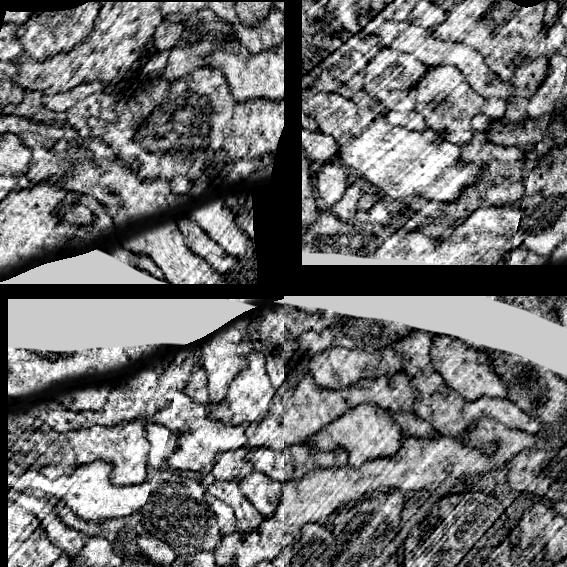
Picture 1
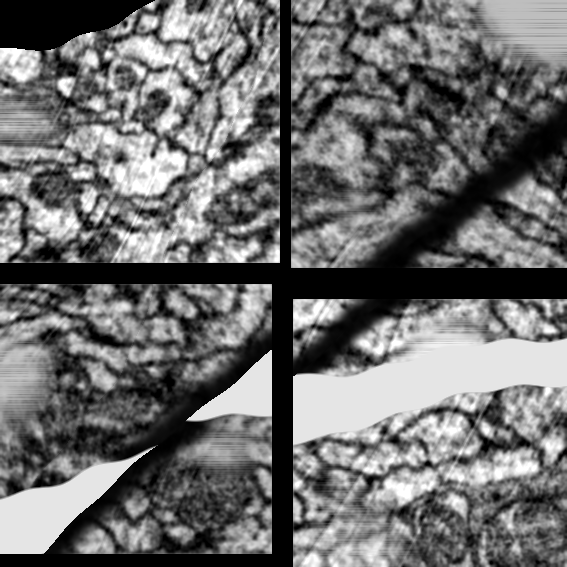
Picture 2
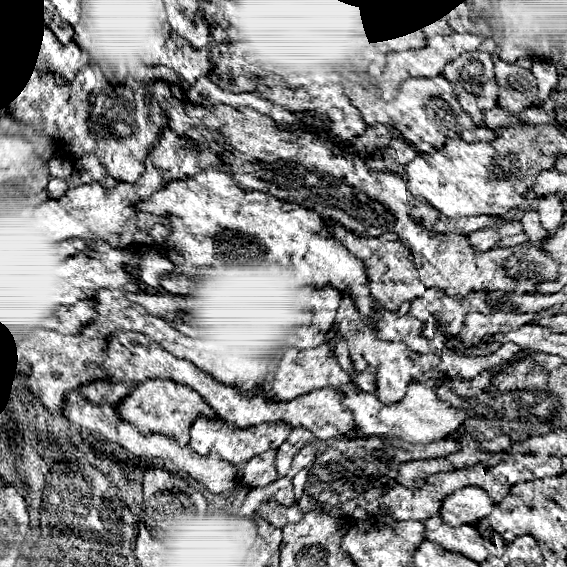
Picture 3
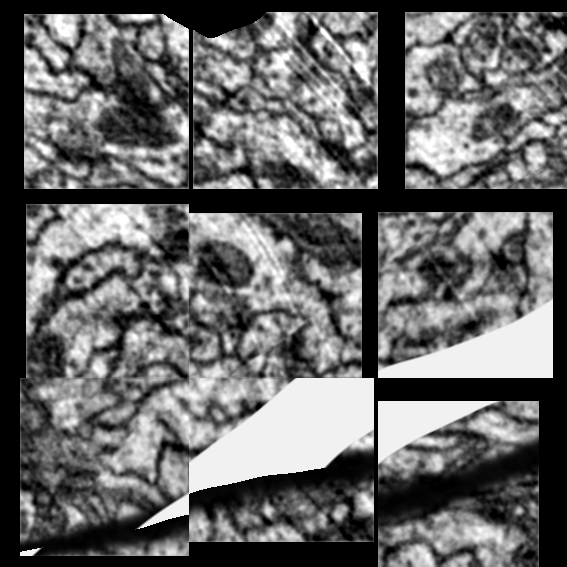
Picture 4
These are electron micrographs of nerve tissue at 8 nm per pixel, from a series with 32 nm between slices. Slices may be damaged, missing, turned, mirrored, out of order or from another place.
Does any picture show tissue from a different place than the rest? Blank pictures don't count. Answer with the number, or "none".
none

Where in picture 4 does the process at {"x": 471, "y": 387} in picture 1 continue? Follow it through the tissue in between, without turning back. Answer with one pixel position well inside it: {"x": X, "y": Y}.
{"x": 99, "y": 369}

